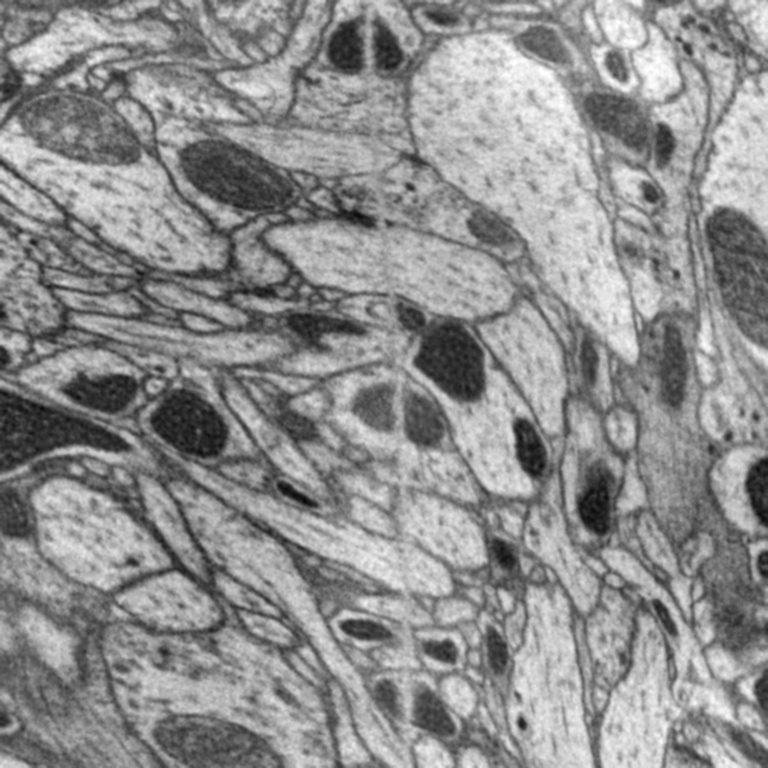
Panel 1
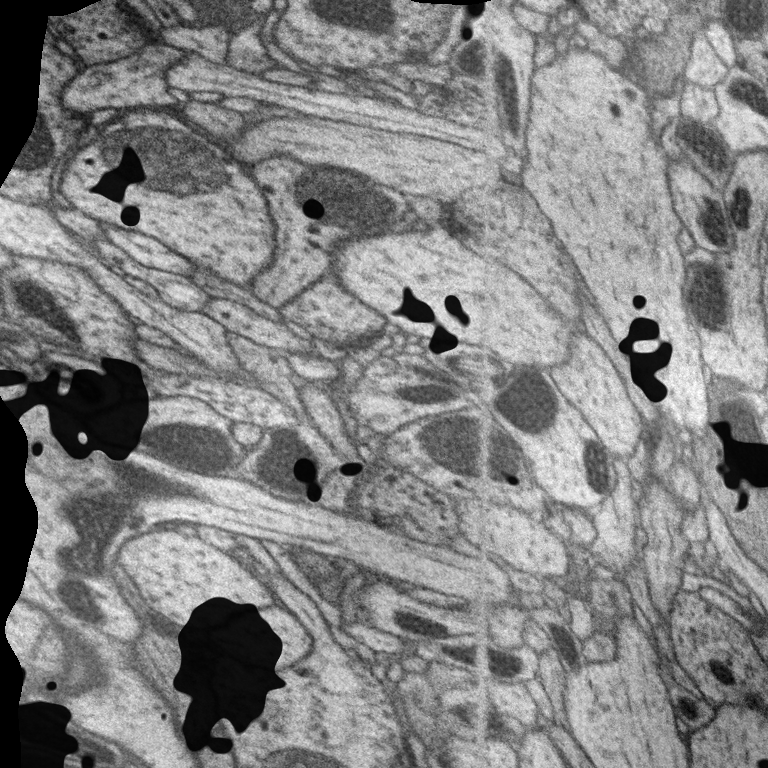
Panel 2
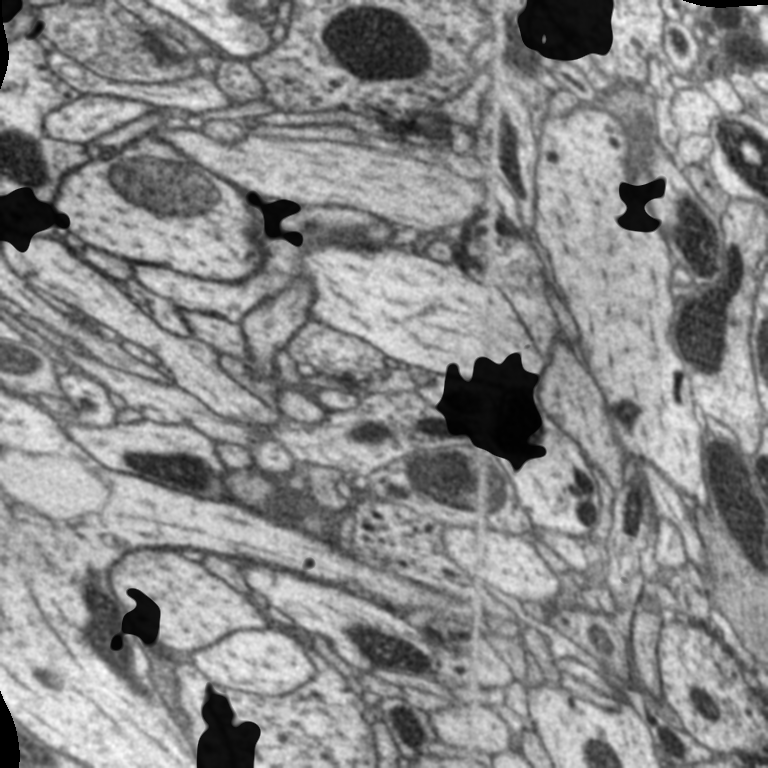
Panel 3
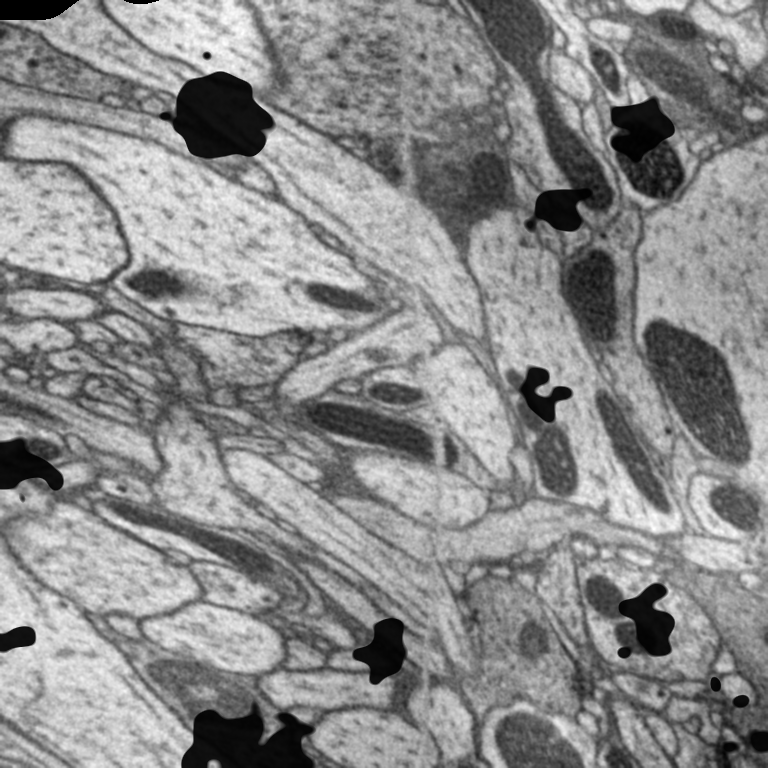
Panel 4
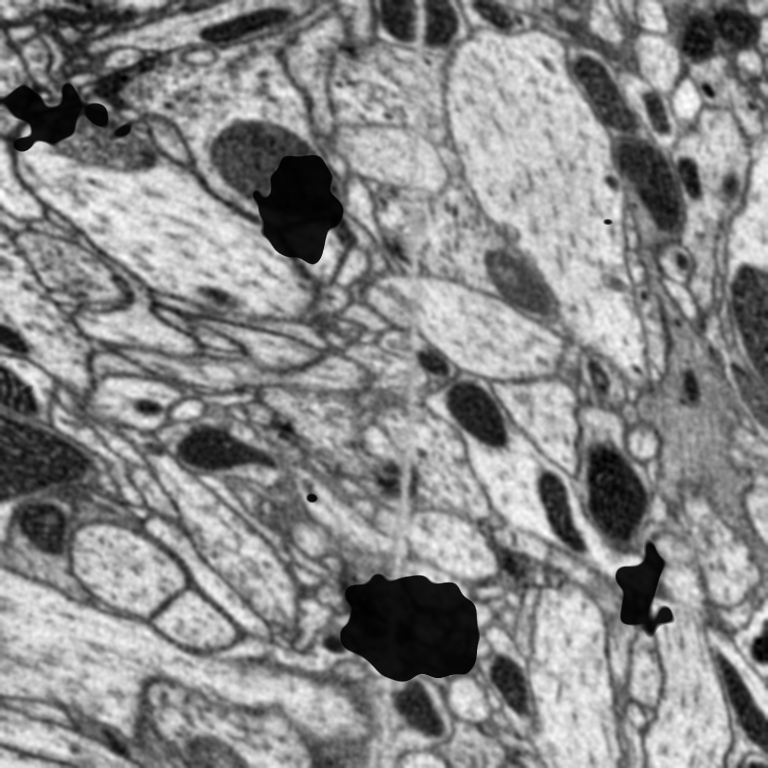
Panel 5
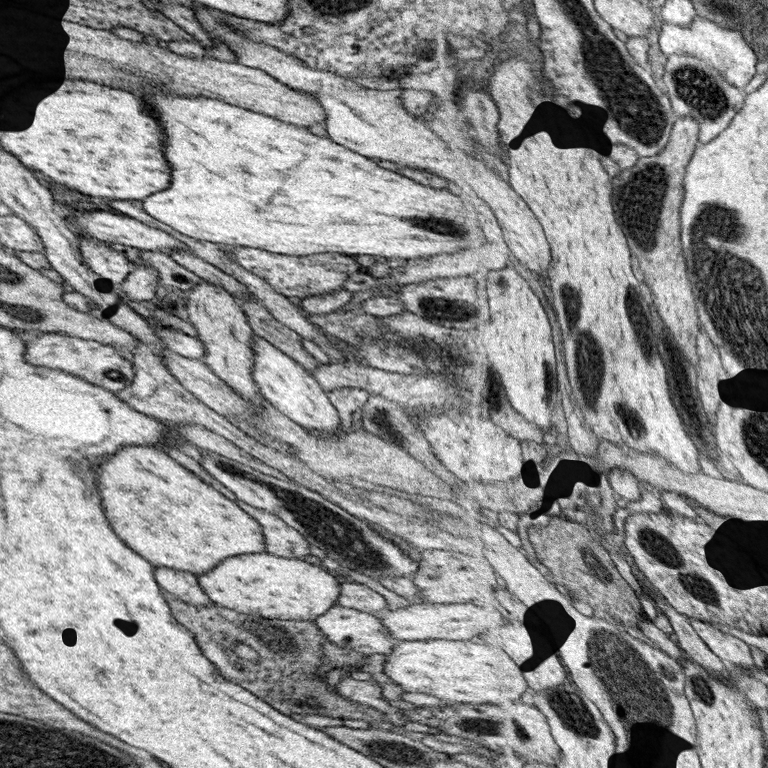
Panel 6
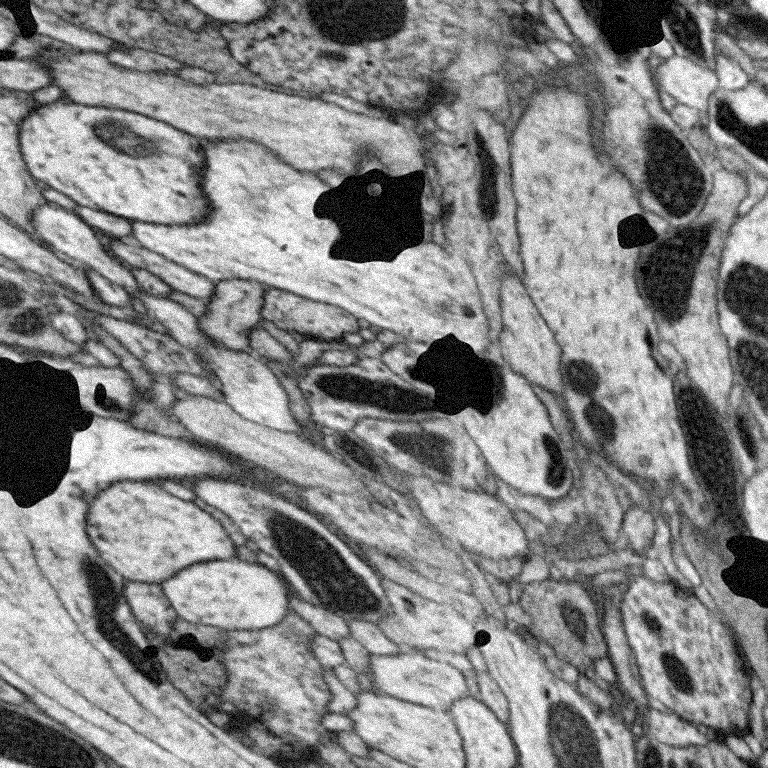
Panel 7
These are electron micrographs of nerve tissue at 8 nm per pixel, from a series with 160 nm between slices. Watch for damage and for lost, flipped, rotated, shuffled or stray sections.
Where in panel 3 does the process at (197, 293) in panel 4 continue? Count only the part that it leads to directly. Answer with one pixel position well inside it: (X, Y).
(419, 312)

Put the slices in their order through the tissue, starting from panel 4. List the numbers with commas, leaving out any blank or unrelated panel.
4, 6, 7, 3, 2, 1, 5

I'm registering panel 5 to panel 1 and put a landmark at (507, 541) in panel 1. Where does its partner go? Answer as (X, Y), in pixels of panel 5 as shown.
(512, 548)

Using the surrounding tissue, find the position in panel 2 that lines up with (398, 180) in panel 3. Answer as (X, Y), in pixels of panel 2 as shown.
(393, 148)

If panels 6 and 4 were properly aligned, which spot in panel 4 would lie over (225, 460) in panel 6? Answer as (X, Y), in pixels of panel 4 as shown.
(161, 519)

